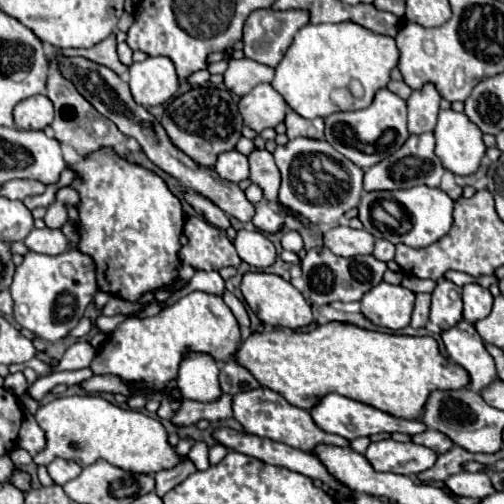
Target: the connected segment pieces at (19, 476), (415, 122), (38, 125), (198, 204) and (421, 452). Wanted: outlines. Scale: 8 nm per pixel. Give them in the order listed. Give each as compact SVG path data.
M13 469L9 483L25 493L25 491L31 489L31 475L27 471L23 471L23 469Z
M427 83L425 87L411 93L411 97L407 99L409 133L421 135L421 133L435 129L437 113L439 113L439 101L441 101L441 97L431 83Z
M33 95L13 109L19 129L45 129L53 121L53 103L45 95Z
M187 191L187 203L191 203L193 209L195 209L197 213L201 213L211 225L215 225L215 227L219 227L219 229L223 229L223 231L231 227L229 217L227 217L217 205L213 205L209 199L205 199L205 197L201 197L201 195L193 193L193 191Z
M383 439L371 443L365 451L367 461L375 471L391 471L401 475L417 475L435 465L437 453L415 443L397 443L393 439Z

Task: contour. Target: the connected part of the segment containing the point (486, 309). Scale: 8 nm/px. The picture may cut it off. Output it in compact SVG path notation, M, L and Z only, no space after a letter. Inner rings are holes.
M465 285L463 287L463 319L469 323L477 323L491 313L493 295L489 289L479 285Z

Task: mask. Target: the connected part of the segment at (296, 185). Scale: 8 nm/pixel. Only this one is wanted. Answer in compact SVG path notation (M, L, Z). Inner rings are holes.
M299 137L289 141L283 147L275 149L275 163L281 171L281 189L277 195L277 205L283 209L283 213L303 227L317 227L317 225L333 225L337 223L351 207L359 205L361 193L363 193L363 171L355 167L349 159L345 159L341 153L337 153L327 141L323 139L307 139ZM321 157L331 157L337 161L349 175L347 181L337 181L333 175L323 171ZM313 187L319 189L319 193L313 193Z

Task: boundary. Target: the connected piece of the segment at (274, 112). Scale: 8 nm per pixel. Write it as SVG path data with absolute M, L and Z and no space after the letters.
M261 83L251 93L241 97L239 113L247 127L261 133L263 129L275 127L285 119L287 103L271 85Z

